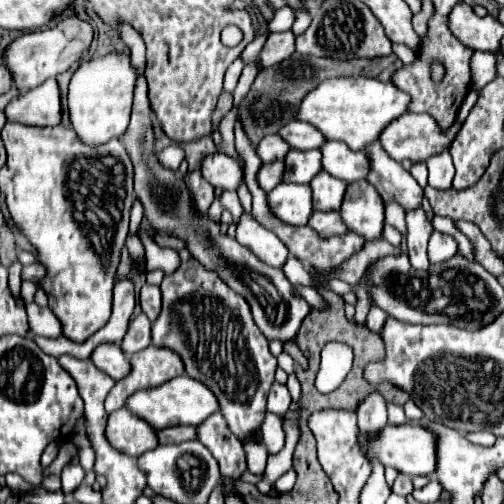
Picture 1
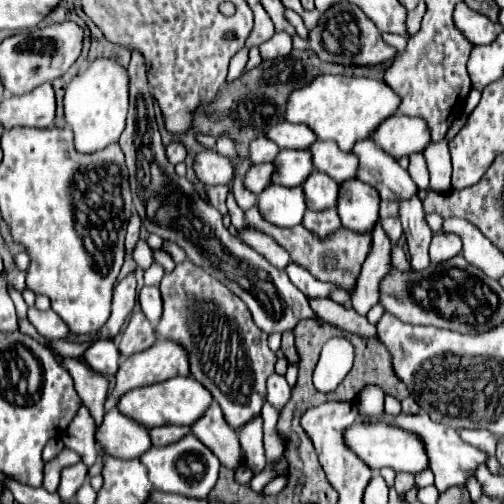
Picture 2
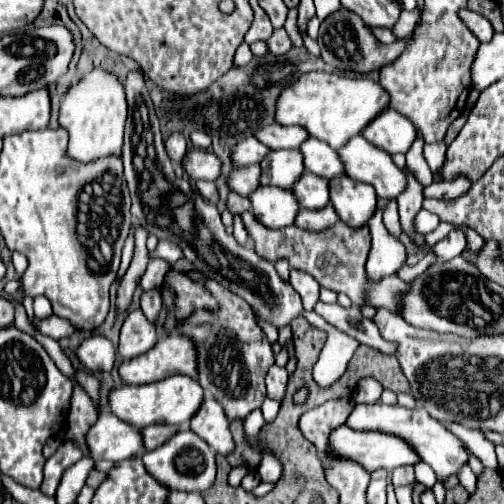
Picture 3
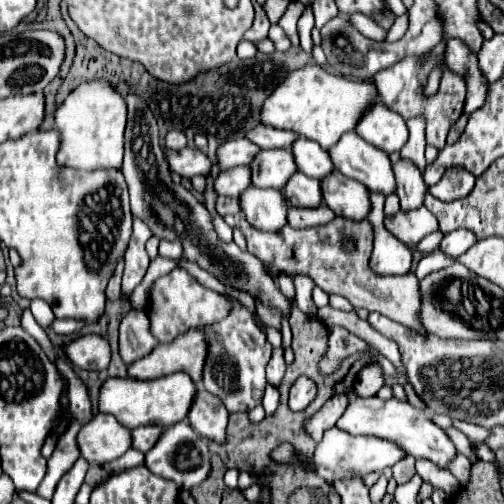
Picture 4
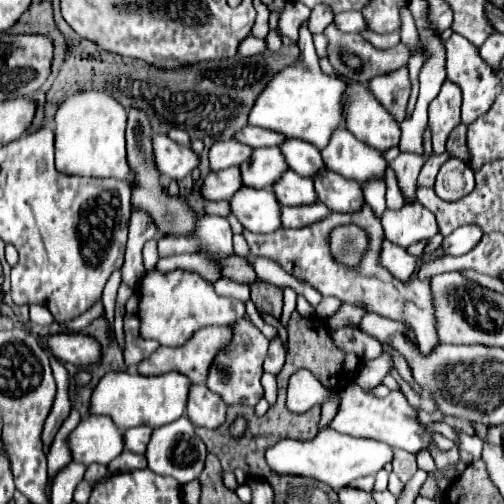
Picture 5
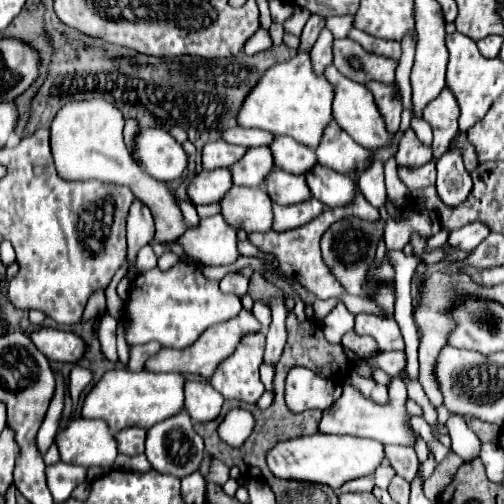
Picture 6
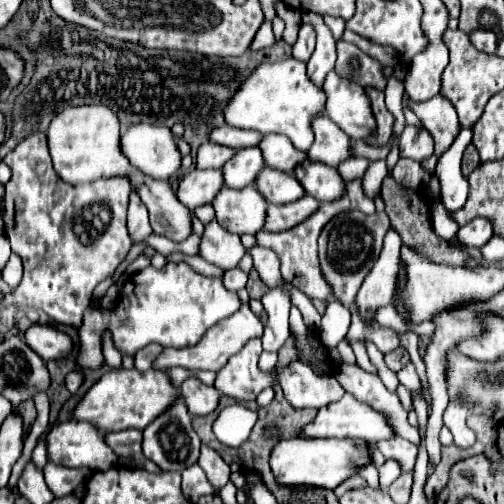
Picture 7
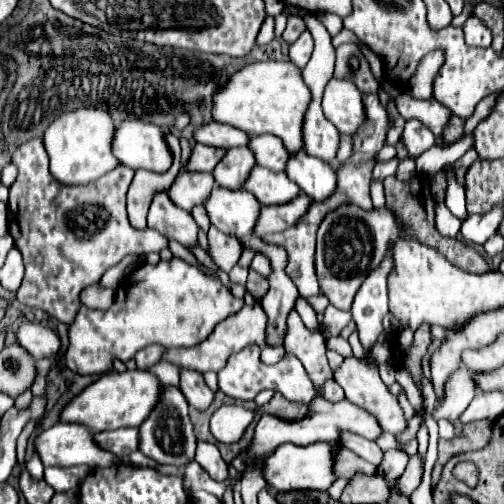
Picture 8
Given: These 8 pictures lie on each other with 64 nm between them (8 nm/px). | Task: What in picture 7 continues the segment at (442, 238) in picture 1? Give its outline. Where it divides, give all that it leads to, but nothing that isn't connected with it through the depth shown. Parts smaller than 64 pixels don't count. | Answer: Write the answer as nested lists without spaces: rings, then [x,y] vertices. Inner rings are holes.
[[[474,218],[472,222],[464,224],[456,232],[456,242],[466,248],[480,248],[484,246],[492,236],[492,224],[488,218]]]

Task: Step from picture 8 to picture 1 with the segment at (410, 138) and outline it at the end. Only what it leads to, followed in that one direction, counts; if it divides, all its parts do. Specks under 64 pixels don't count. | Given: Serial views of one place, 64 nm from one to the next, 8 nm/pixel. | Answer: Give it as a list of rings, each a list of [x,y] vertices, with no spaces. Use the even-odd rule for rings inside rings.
[[[424,210],[406,212],[406,224],[408,224],[406,246],[408,246],[410,262],[416,270],[426,270],[430,266],[428,256],[426,256],[426,246],[428,246],[430,234],[432,234],[432,226],[428,224]]]

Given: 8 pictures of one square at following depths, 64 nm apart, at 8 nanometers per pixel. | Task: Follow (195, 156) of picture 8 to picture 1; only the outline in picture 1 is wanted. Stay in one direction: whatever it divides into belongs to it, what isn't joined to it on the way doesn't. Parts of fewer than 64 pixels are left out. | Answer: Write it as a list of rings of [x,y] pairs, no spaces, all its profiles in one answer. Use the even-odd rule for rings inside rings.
[[[280,134],[266,136],[266,138],[258,144],[258,156],[262,158],[262,162],[284,160],[284,156],[286,156],[288,150],[290,150],[290,144],[288,144]]]

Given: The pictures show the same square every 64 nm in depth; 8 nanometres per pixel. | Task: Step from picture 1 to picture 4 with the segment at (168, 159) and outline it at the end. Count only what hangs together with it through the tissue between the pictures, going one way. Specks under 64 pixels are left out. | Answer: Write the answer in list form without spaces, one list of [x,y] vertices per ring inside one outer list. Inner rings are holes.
[[[178,130],[168,132],[168,136],[166,136],[166,148],[168,150],[182,150],[184,146],[186,146],[186,136],[182,132],[178,132]]]

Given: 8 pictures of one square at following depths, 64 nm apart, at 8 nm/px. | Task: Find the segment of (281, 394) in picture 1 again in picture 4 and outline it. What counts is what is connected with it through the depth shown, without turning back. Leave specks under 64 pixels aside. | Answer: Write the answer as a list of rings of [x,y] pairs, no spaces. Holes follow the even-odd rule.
[[[274,350],[268,366],[266,366],[266,380],[270,386],[278,388],[282,378],[284,378],[284,372],[286,372],[286,362],[284,362],[284,356],[282,356],[282,350]]]

